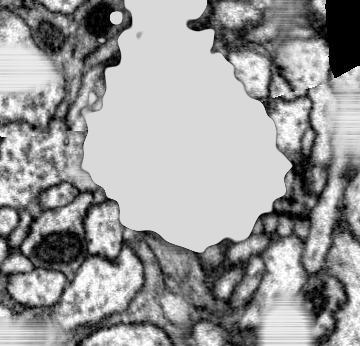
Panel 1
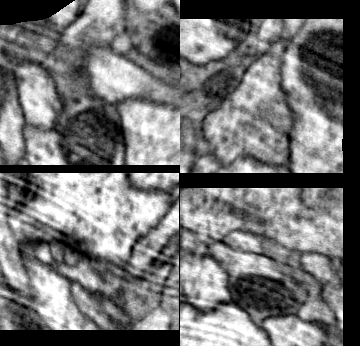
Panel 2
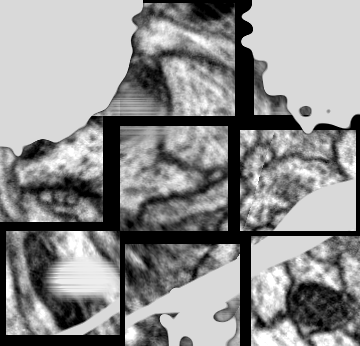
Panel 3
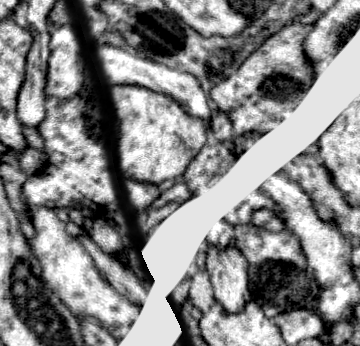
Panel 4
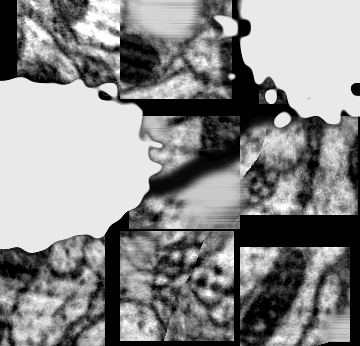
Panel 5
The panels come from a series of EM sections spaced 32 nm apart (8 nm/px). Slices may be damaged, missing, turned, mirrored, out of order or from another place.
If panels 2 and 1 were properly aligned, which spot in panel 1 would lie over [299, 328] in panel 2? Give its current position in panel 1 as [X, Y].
[34, 280]

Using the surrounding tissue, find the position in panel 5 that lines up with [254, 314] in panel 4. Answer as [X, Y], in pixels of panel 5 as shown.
[44, 276]

